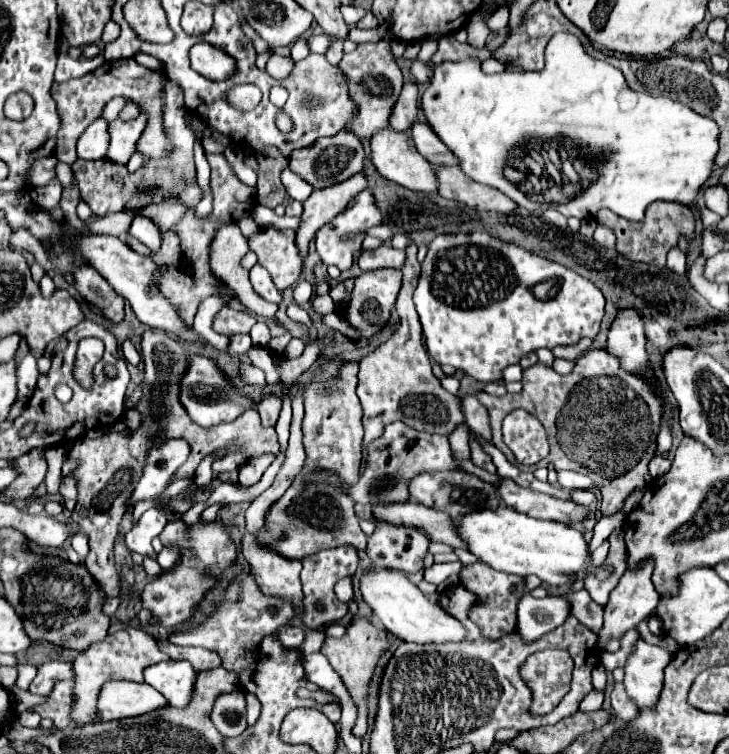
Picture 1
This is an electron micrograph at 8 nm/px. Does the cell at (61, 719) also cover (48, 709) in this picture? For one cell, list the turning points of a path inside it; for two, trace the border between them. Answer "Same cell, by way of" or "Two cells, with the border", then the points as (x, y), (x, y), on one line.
Same cell, by way of (54, 713)

